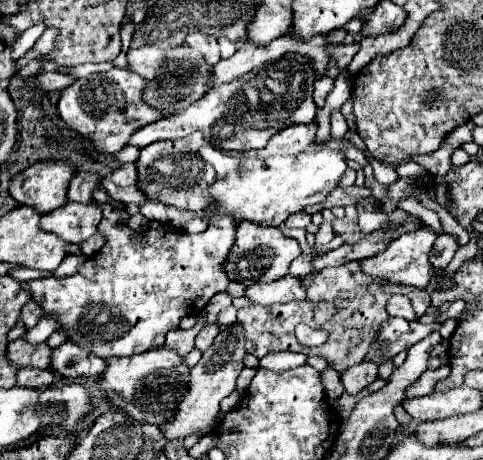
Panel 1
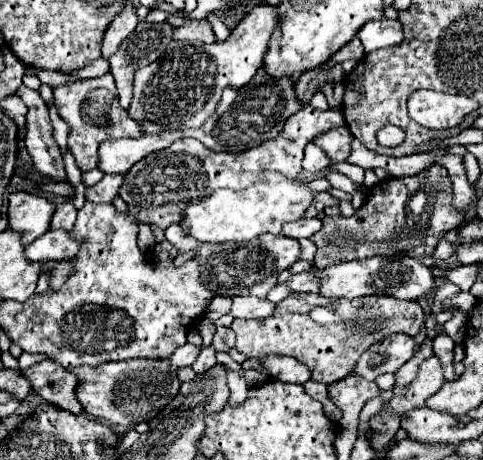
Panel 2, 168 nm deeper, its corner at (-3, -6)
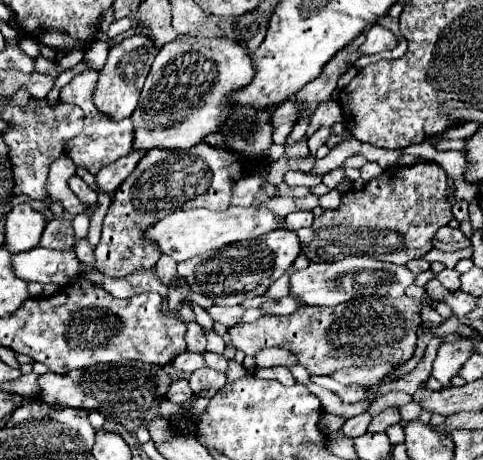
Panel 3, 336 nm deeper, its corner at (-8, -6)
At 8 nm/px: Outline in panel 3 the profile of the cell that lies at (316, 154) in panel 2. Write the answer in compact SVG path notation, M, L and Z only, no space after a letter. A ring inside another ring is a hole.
M288 171L284 175L284 181L288 185L308 185L308 187L316 187L318 183L322 183L320 175L308 173L308 171Z

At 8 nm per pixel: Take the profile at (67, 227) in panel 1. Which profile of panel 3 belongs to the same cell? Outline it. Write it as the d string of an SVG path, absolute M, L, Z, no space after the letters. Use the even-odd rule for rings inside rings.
M34 247L24 253L16 253L12 259L16 275L20 279L38 283L56 283L66 287L80 273L80 261L74 251Z

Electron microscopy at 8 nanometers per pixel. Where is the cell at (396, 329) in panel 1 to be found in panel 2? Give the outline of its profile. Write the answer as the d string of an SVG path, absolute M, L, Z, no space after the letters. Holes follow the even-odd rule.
M389 335L387 339L371 345L355 363L353 375L359 375L367 381L375 381L377 375L395 373L403 363L413 357L417 343L409 335Z

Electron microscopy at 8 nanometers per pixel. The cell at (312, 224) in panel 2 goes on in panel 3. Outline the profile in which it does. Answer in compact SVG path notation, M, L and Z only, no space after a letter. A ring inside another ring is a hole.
M296 211L296 213L290 213L286 215L284 219L284 229L288 231L298 231L302 227L310 227L314 221L314 215L310 211Z

